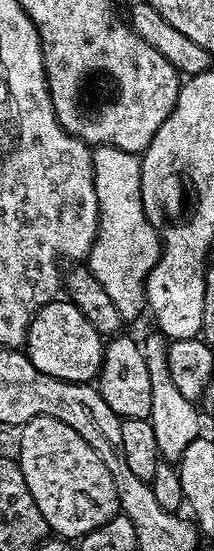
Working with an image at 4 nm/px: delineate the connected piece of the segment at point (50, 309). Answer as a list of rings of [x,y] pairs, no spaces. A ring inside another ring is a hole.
[[[57,299],[46,303],[34,315],[28,328],[26,355],[38,371],[63,381],[92,383],[97,380],[100,364],[104,358],[105,338],[67,299]]]

